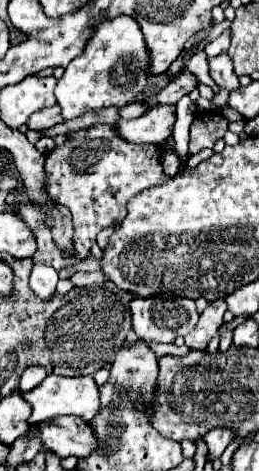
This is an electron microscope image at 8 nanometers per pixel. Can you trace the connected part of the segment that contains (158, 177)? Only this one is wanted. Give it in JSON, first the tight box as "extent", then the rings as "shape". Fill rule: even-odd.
{"extent":[18,125,168,271],"shape":[[[94,125],[90,129],[82,129],[66,135],[66,143],[56,147],[46,157],[46,193],[54,197],[54,201],[62,201],[72,213],[74,221],[74,257],[62,257],[58,249],[54,249],[54,241],[50,237],[50,229],[46,229],[46,221],[42,221],[42,213],[34,209],[34,205],[26,205],[26,209],[18,209],[18,215],[36,231],[38,249],[32,257],[34,263],[50,265],[56,271],[68,265],[76,265],[84,257],[90,255],[90,247],[96,235],[116,221],[126,217],[126,203],[134,193],[168,181],[162,171],[162,149],[158,145],[136,145],[124,141],[114,125]]]}

